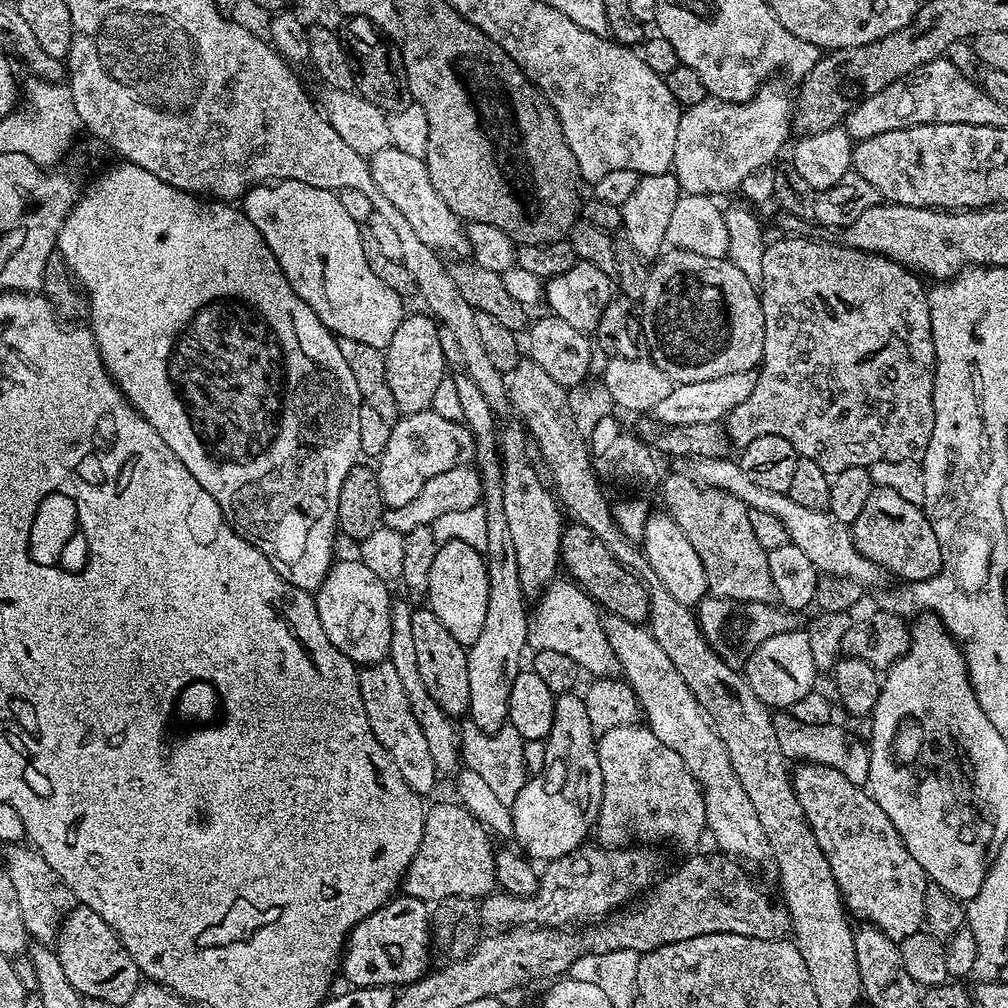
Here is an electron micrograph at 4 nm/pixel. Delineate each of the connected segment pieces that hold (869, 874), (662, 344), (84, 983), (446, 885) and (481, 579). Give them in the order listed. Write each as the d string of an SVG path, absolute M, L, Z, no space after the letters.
M809 762L801 763L799 767L801 768L797 772L795 769L791 773L792 785L798 802L814 830L814 838L818 838L818 846L828 859L830 870L840 888L845 909L853 917L861 916L861 921L867 922L897 942L921 931L924 922L924 895L929 881L924 875L922 866L914 862L914 854L906 850L900 832L894 830L894 822L886 818L886 810L878 806L871 792L861 785L860 789L853 777L840 773L836 768L824 763Z
M668 248L655 257L652 269L648 272L648 281L644 284L644 293L638 296L638 315L643 343L647 355L655 364L672 379L673 385L690 382L710 382L710 378L726 378L735 372L746 372L755 369L764 357L764 315L757 285L752 284L738 266L734 266L727 258L702 258L702 254L690 254L690 250Z
M83 906L73 907L60 924L60 933L54 941L54 951L58 962L62 962L62 971L66 973L70 986L78 990L80 996L102 998L113 1006L122 1006L134 998L134 990L142 982L142 977L130 950L122 946L118 934L94 914L94 910Z
M460 802L455 804L436 804L427 809L424 821L424 837L411 866L402 881L402 888L407 895L416 896L419 900L439 902L446 898L455 896L470 896L483 898L491 896L497 891L496 882L496 853L492 848L493 837L487 828L472 814L464 808Z
M445 539L434 554L434 566L430 570L430 586L426 597L427 607L432 609L438 622L458 638L458 642L471 646L482 634L488 606L488 563L481 549L457 539Z

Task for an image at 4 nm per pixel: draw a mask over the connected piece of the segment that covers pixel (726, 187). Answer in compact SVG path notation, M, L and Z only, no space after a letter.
M765 87L745 104L708 95L698 106L681 111L671 166L681 193L720 198L723 192L735 193L746 174L773 163L771 160L783 150L792 132L794 100L782 89L772 87Z

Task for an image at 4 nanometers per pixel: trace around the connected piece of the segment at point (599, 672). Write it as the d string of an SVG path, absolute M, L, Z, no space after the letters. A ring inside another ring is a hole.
M554 582L544 593L540 604L540 617L530 624L530 636L537 645L557 654L567 654L574 658L578 666L592 678L608 678L617 671L618 665L614 650L607 641L601 609L595 600L575 582L560 584Z

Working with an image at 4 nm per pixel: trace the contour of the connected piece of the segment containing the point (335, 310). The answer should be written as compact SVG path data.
M282 180L259 185L248 189L242 200L244 215L258 226L258 234L270 246L278 266L282 266L282 274L286 274L286 282L318 314L318 318L337 337L353 340L354 342L366 342L366 346L374 346L378 349L387 348L384 336L394 338L394 330L404 321L406 309L405 301L374 270L368 261L368 248L366 240L360 237L361 225L346 214L342 207L339 195L330 190L322 190L318 186L306 186L306 182L297 180Z

